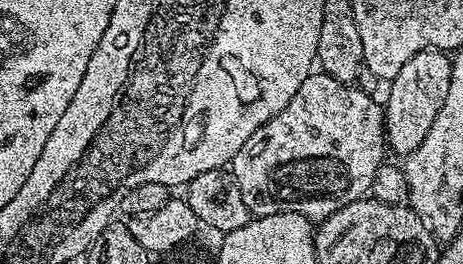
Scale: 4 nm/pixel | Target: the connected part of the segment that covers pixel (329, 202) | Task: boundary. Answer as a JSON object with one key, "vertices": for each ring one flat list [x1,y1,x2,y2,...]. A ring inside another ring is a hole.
{"vertices":[[314,71,310,73,307,79,303,79,303,84,300,85,299,91,295,91,291,103,287,103,287,107,283,107,283,111,279,111,279,115,275,115,266,125,259,127,259,131,255,131,255,135,251,135,251,139,247,139,247,143,243,143,243,147,239,147,239,151,233,156,231,162,231,172,239,187,239,195,243,195,243,203,247,203,249,212,253,217,298,213,314,223,320,223,335,211,347,207,347,203,360,201,369,193,371,183,375,179,375,171,379,171,379,167,386,160,385,111,380,100,376,101,371,94,364,93,363,90,357,88,356,84,344,85,339,83,339,79,331,79,331,75]]}

